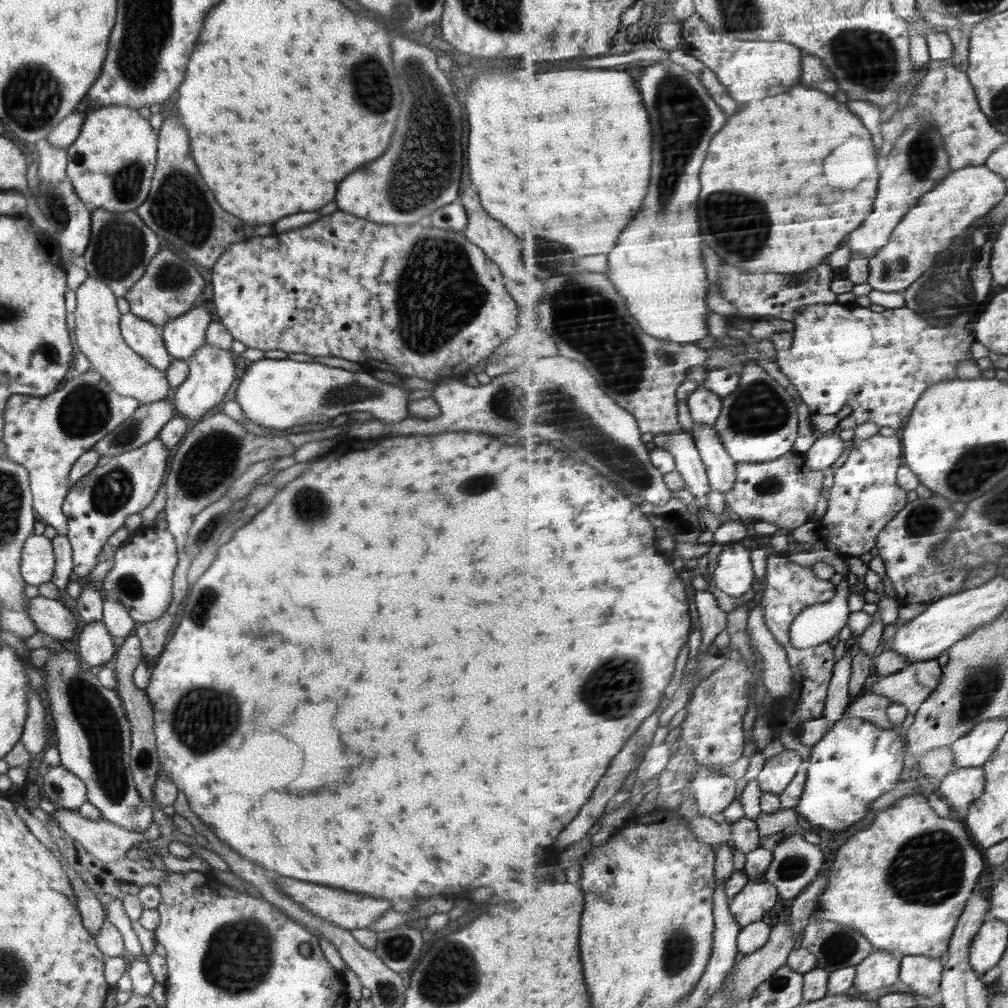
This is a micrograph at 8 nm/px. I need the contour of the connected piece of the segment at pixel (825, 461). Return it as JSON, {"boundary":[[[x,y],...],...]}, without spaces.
{"boundary":[[[838,430],[823,434],[805,453],[808,467],[814,471],[826,470],[842,458],[844,450],[846,450],[846,441],[840,438]]]}

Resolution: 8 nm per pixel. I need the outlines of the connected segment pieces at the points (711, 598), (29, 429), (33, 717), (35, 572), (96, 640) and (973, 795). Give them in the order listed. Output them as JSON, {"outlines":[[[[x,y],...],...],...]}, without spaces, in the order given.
{"outlines":[[[[697,591],[696,603],[699,610],[702,627],[702,645],[700,656],[704,656],[704,651],[708,650],[710,644],[727,630],[730,624],[729,613],[722,610],[719,598],[710,591]]],[[[89,370],[79,377],[63,382],[62,386],[49,395],[43,397],[13,394],[8,397],[5,406],[5,428],[2,442],[6,444],[4,454],[16,464],[22,465],[29,472],[30,489],[33,499],[33,510],[42,518],[43,522],[58,531],[64,537],[68,532],[68,519],[63,514],[63,504],[66,494],[70,490],[69,475],[72,465],[85,453],[93,448],[98,440],[110,434],[114,428],[120,426],[141,405],[139,400],[130,396],[120,396],[102,378],[101,374]]],[[[32,689],[29,690],[27,696],[27,717],[20,737],[20,741],[28,753],[38,754],[46,746],[46,711],[42,705],[40,695],[36,694]]],[[[43,535],[30,536],[21,552],[20,572],[24,582],[38,587],[44,582],[50,582],[54,567],[55,556],[51,540]]],[[[102,621],[86,623],[79,634],[79,660],[84,660],[91,667],[100,666],[112,660],[116,650],[112,638]]],[[[984,767],[958,768],[943,779],[941,790],[956,816],[965,819],[971,807],[986,794],[987,783]]]]}

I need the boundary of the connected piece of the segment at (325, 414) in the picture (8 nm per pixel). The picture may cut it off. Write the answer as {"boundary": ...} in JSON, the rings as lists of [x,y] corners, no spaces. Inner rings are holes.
{"boundary":[[[264,358],[252,362],[248,372],[244,373],[235,400],[248,420],[269,429],[284,430],[306,423],[324,423],[324,420],[331,420],[340,414],[355,410],[370,412],[385,425],[392,425],[404,420],[409,414],[408,396],[394,398],[394,385],[368,372],[350,372],[316,362]]]}

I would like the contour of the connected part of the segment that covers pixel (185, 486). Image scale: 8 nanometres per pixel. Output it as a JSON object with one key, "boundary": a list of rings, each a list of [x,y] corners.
{"boundary":[[[219,408],[200,419],[193,428],[188,428],[181,441],[180,448],[172,458],[165,483],[167,493],[165,521],[168,524],[167,531],[174,536],[179,558],[173,574],[173,599],[158,620],[138,624],[134,630],[134,634],[141,642],[143,660],[150,663],[152,667],[164,650],[170,628],[174,626],[174,617],[180,608],[180,602],[189,594],[187,572],[192,560],[185,553],[185,546],[194,517],[204,508],[227,495],[234,480],[240,478],[251,464],[262,462],[267,458],[293,456],[296,449],[286,437],[256,436],[246,431],[242,424],[228,417]]]}

